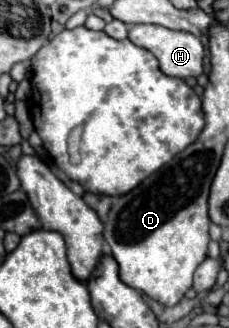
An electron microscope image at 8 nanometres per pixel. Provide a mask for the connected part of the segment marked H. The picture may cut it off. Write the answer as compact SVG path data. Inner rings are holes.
M131 25L129 41L151 51L159 61L159 69L169 77L185 79L185 77L197 77L203 73L203 55L205 55L203 45L201 45L199 37L195 37L187 31L171 31L161 25Z

